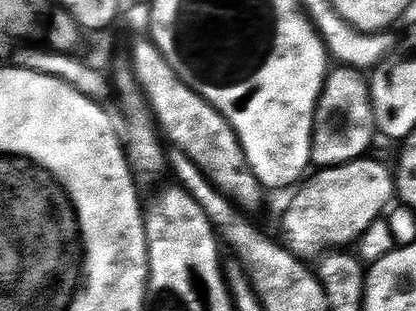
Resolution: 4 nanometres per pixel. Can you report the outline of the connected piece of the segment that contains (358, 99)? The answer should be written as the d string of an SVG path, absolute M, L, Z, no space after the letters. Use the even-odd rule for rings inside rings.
M334 67L329 70L322 94L314 116L314 134L312 135L312 151L310 160L315 166L330 169L333 165L343 165L349 161L365 158L370 149L370 137L366 134L368 125L368 81L361 72L349 67Z

